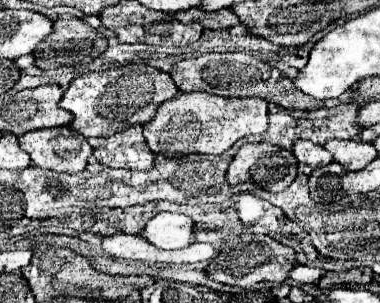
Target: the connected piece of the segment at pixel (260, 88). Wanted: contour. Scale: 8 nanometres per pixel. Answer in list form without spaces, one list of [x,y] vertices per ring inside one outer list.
[[[227,52],[227,54],[203,54],[199,58],[181,60],[173,64],[169,70],[175,86],[181,92],[209,92],[223,98],[247,98],[257,96],[267,102],[275,102],[277,106],[289,108],[289,110],[315,110],[315,108],[333,108],[349,100],[349,92],[339,96],[337,100],[313,100],[311,96],[305,96],[303,92],[297,92],[291,78],[287,78],[283,72],[275,70],[267,62],[255,60],[241,52]]]

